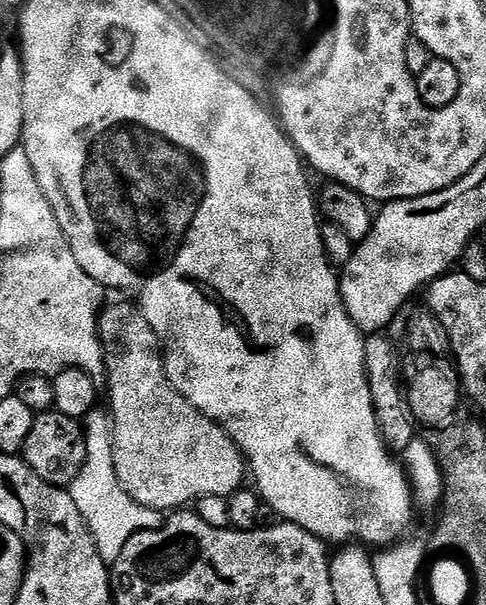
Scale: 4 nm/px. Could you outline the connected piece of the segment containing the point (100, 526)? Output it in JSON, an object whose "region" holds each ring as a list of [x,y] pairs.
{"region":[[[88,470],[88,478],[84,478],[84,482],[76,479],[72,482],[70,493],[74,504],[78,504],[80,513],[84,515],[102,560],[111,564],[122,556],[122,548],[126,548],[130,536],[143,530],[157,530],[164,525],[166,518],[161,511],[146,508],[133,498],[124,498],[124,494],[108,494],[108,486],[104,486],[104,494],[100,494],[100,490],[96,490],[96,482],[100,482],[100,470]]]}

